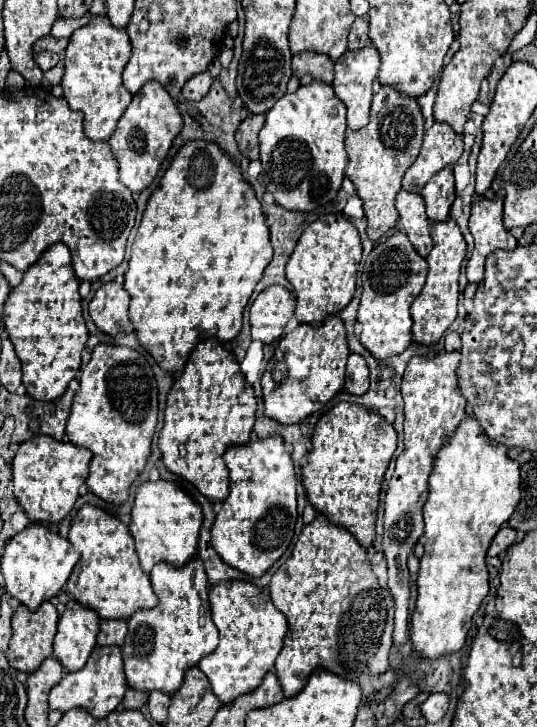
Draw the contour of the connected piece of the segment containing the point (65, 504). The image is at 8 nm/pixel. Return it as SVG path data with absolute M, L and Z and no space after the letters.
M37 435L21 443L13 457L13 487L17 503L23 507L27 517L33 523L63 521L71 513L79 497L79 487L89 475L89 461L91 451L87 451L85 447L55 441L47 435Z

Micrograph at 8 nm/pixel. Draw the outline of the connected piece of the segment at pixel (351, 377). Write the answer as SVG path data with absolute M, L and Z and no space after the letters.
M351 353L347 359L347 379L345 379L345 391L351 395L363 395L369 389L369 369L365 365L365 359L357 353Z

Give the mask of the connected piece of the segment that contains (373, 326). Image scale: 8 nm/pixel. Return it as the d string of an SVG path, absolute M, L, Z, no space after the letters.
M395 233L379 243L363 265L363 297L357 313L361 325L359 341L375 359L403 353L411 345L411 303L425 285L427 261L413 249L405 233Z

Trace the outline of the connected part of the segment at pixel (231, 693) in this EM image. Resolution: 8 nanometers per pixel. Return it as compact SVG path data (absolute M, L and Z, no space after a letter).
M239 579L221 581L219 585L215 585L209 591L209 605L221 641L211 655L201 659L199 669L207 675L215 697L223 705L227 705L243 693L251 693L253 689L257 689L263 677L273 671L275 659L283 647L283 639L287 633L287 619L279 609L275 609L267 593Z

